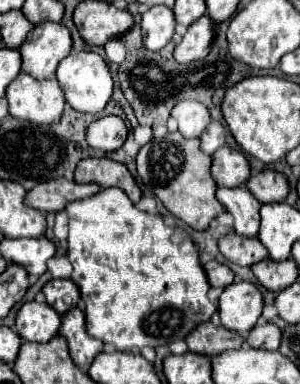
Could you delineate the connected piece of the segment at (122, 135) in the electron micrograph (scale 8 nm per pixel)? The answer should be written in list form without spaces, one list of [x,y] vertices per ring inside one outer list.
[[[103,116],[89,124],[87,142],[93,148],[113,152],[123,146],[127,138],[127,126],[119,116]]]

